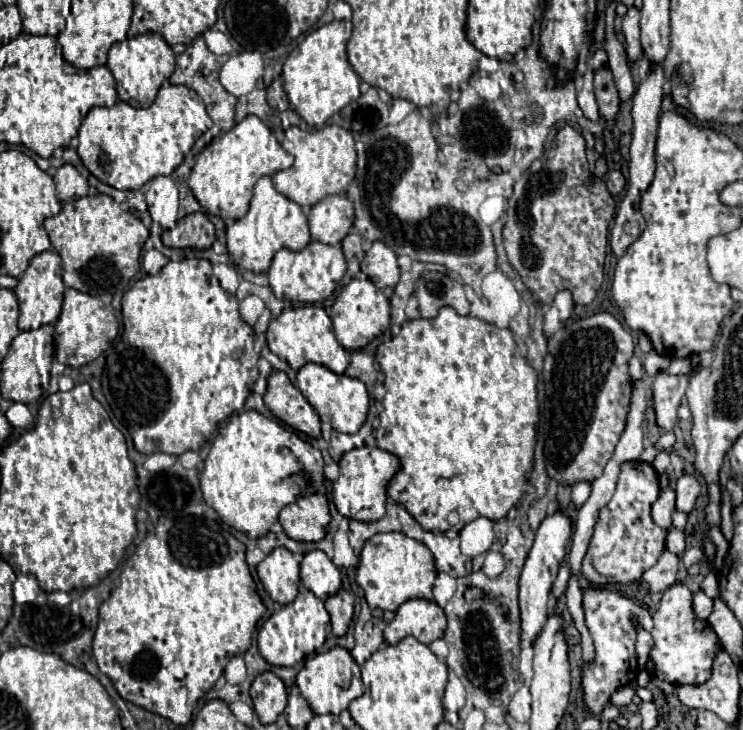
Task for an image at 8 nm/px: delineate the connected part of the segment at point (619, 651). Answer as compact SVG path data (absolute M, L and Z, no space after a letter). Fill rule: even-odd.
M584 590L584 614L586 626L594 642L594 662L582 666L582 702L592 714L602 714L604 706L610 702L610 696L636 680L636 626L632 618L638 618L638 626L652 630L652 616L646 608L638 606L634 600L624 598L620 592L612 590Z

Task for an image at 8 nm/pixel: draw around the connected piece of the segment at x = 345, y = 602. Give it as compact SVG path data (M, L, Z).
M340 590L336 596L330 596L326 600L326 610L332 620L334 636L344 636L354 616L354 596L346 590Z

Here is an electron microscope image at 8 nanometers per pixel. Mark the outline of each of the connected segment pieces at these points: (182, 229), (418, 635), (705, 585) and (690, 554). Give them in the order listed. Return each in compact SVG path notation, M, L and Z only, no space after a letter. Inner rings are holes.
M194 212L186 218L178 220L176 228L164 230L161 238L165 247L206 250L214 244L216 234L214 234L214 226L206 214Z
M408 600L398 610L394 620L384 630L386 644L398 644L406 636L414 636L422 644L432 644L446 630L444 610L436 602Z
M712 572L706 574L702 584L700 584L700 588L706 592L706 596L716 598L718 596L718 578L716 578L716 574L712 574Z
M692 546L692 548L686 548L684 558L682 558L682 564L684 564L686 568L690 568L692 564L700 562L700 558L702 558L702 550L700 550L700 548L696 548L696 546Z

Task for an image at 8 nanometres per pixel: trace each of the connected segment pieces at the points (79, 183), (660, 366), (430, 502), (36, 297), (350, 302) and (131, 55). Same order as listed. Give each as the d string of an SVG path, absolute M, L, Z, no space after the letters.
M64 164L58 168L54 184L60 202L70 202L88 194L88 180L72 164Z
M655 350L650 351L644 363L645 372L648 376L655 376L660 371L666 370L670 365L670 358L658 354Z
M446 306L436 318L404 322L398 336L378 346L376 360L386 376L386 396L374 438L378 448L392 452L400 460L400 470L388 484L388 496L402 504L430 532L446 532L450 526L460 531L464 524L480 516L494 522L504 518L524 494L540 418L536 370L520 356L514 334L474 316L460 316L454 308Z
M46 250L42 254L36 254L26 268L26 272L18 278L16 286L16 298L20 304L20 330L34 330L42 324L54 324L62 310L62 298L64 298L64 284L62 284L62 260L54 250Z
M356 278L348 286L344 286L338 298L334 300L330 318L340 346L346 348L348 352L356 352L362 350L374 338L378 338L390 326L390 304L388 298L382 294L382 290L376 288L370 280Z
M154 32L150 34L140 34L136 38L128 38L124 42L118 42L110 48L108 52L108 70L116 78L116 90L118 98L122 102L128 102L134 108L148 108L154 98L158 88L162 86L164 80L170 78L174 72L174 54L172 48L166 44L166 40Z

